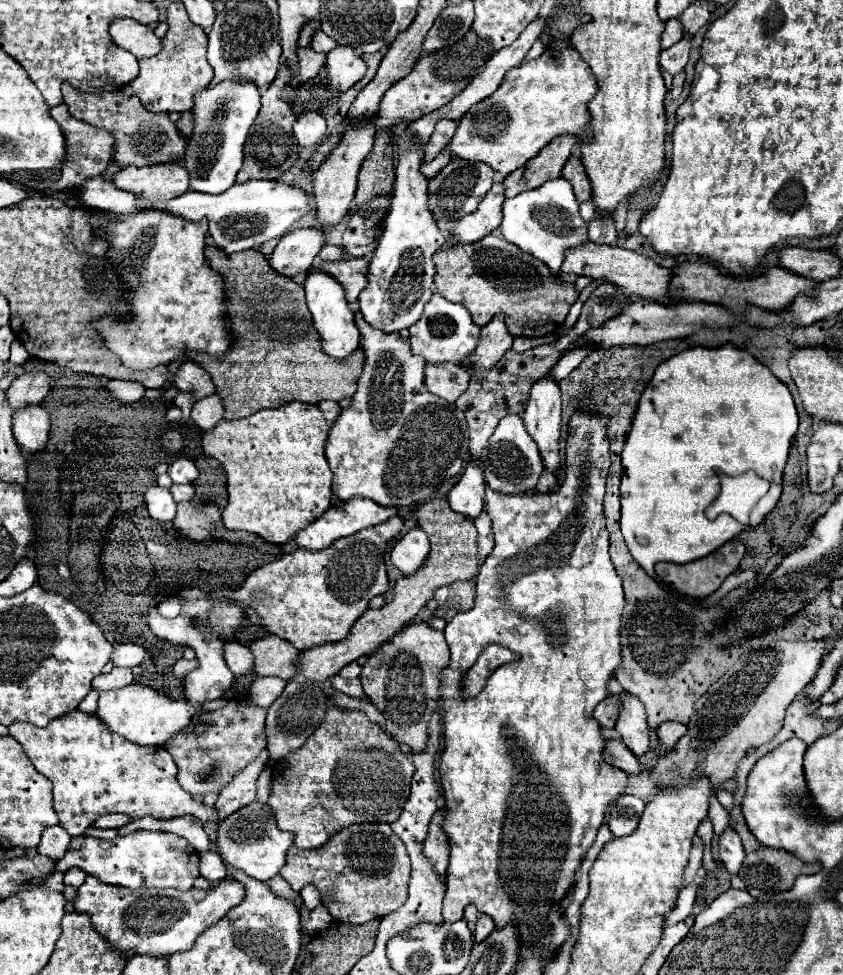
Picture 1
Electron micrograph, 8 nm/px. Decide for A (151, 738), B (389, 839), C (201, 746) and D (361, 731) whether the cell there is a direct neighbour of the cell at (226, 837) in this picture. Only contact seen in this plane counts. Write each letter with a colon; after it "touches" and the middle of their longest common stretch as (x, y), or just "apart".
A: apart
B: touches (286, 858)
C: apart
D: touches (278, 824)

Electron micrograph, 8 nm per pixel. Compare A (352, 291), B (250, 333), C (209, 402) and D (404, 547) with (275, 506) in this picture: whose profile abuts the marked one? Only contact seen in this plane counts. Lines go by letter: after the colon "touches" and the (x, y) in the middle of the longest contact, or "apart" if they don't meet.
A: apart
B: touches (271, 408)
C: touches (214, 426)
D: apart

